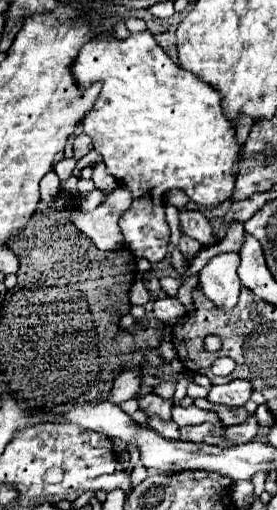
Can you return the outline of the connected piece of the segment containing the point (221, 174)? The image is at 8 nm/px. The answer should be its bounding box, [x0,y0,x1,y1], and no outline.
[71,30,241,262]

